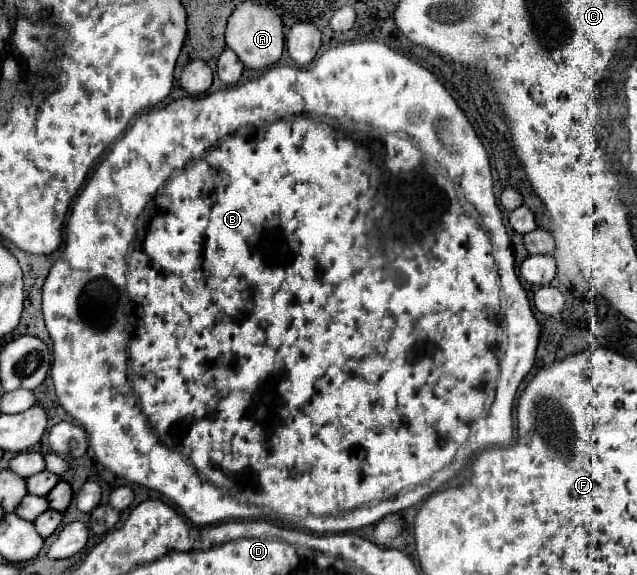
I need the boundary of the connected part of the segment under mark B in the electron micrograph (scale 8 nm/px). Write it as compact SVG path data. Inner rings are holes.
M328 26L328 33L322 33L322 45L321 45L321 47L320 47L320 49L319 49L319 50L318 50L318 53L317 53L317 55L316 55L316 58L315 58L315 60L314 60L314 61L313 61L313 62L312 62L312 63L310 63L310 67L304 67L304 69L298 69L298 67L288 67L288 65L274 65L274 67L270 67L270 69L268 69L268 71L266 71L266 73L264 73L264 75L262 75L262 77L258 77L258 79L252 79L252 81L246 81L246 83L244 83L244 85L236 85L236 87L228 87L228 89L220 89L220 91L214 91L214 93L206 93L206 95L200 95L200 97L182 97L182 99L176 99L176 101L172 101L172 103L170 103L170 105L166 105L166 107L164 107L164 109L154 109L154 111L148 111L148 113L144 113L144 115L140 115L140 117L138 117L138 119L136 119L136 123L134 123L134 125L132 125L132 127L130 127L130 129L128 129L128 131L126 131L126 133L124 133L124 135L122 135L122 139L118 139L118 141L116 141L116 143L114 143L114 147L112 147L112 151L110 151L110 153L108 153L108 155L106 155L106 159L104 159L104 161L102 161L102 163L100 163L100 165L98 165L98 169L96 169L96 171L94 171L94 175L92 175L92 179L90 179L90 181L88 181L88 182L87 182L87 183L86 183L86 185L85 185L85 187L84 187L84 188L83 188L83 189L82 189L82 193L80 193L80 195L78 195L78 196L77 196L77 197L76 197L76 200L75 200L75 201L74 201L74 202L73 202L73 205L72 205L72 211L70 211L70 219L68 219L68 225L66 225L66 239L64 239L64 251L62 251L62 255L60 255L60 257L58 257L58 259L56 259L56 261L54 261L54 265L52 265L52 267L50 267L50 273L48 273L48 277L46 277L46 283L44 283L44 287L42 287L42 313L44 313L44 321L46 321L46 329L48 329L48 333L50 333L50 339L52 339L52 357L54 357L54 359L52 359L52 369L50 369L50 375L52 375L52 381L54 381L54 387L56 387L56 393L58 393L58 401L60 401L60 405L62 405L62 407L64 407L64 411L66 411L66 413L68 413L68 415L72 415L72 417L74 417L74 419L76 419L76 421L80 421L80 425L82 425L82 427L84 427L84 429L86 429L86 433L88 433L88 441L90 441L90 447L92 447L92 451L94 451L94 455L96 455L96 459L98 459L98 461L100 461L100 463L102 463L102 465L104 465L104 467L106 467L106 469L110 469L110 471L112 471L112 473L114 473L114 475L118 475L118 477L122 477L122 479L126 479L126 481L130 481L130 483L138 483L138 485L144 485L144 487L148 487L148 489L154 489L154 491L158 491L158 493L160 493L160 494L161 494L161 496L163 496L163 497L166 497L166 499L167 499L167 500L169 500L169 501L171 501L171 502L172 502L172 504L173 504L173 505L175 505L175 506L176 506L176 507L180 507L180 509L182 509L182 513L184 513L184 515L186 515L186 517L188 517L188 519L190 519L190 521L192 521L192 523L196 523L196 525L202 525L202 527L204 527L204 525L212 525L212 523L222 523L222 521L230 521L230 519L236 519L236 521L238 521L238 519L263 519L263 520L266 520L266 521L268 521L268 522L271 522L271 523L273 523L273 522L274 522L274 523L276 523L276 524L277 524L277 525L279 525L279 526L282 526L282 525L283 525L283 526L290 526L290 527L291 527L291 528L294 528L294 529L301 529L301 530L305 530L305 529L307 529L307 530L309 530L309 531L312 531L312 532L314 532L314 533L328 533L328 531L336 531L336 533L342 533L342 531L352 531L352 529L358 529L358 527L364 527L364 525L370 525L370 523L376 523L376 521L378 521L378 519L382 519L382 517L384 517L384 515L388 515L388 513L394 513L394 511L402 511L402 509L406 509L406 507L410 507L410 505L416 505L416 503L420 503L420 501L422 501L422 499L426 499L426 497L428 497L428 495L430 495L430 493L435 493L435 492L437 492L437 491L438 491L438 490L442 490L442 489L445 489L445 488L446 488L446 487L447 487L447 484L448 484L448 481L450 481L450 479L454 479L454 478L457 478L457 477L458 477L458 476L460 476L460 475L461 475L461 474L462 474L462 473L463 473L463 472L464 472L464 469L465 469L465 467L466 467L466 464L467 464L467 462L468 462L468 460L469 460L469 459L470 459L470 457L471 457L471 456L472 456L472 455L473 455L473 456L474 456L474 455L476 455L476 454L477 454L477 453L478 453L478 452L479 452L479 451L481 451L481 450L482 450L482 449L484 449L484 447L490 447L490 445L506 445L506 443L510 443L510 439L512 439L512 401L514 401L514 395L516 395L516 391L518 391L518 387L520 387L520 383L522 383L522 379L524 379L524 377L526 377L526 373L528 373L528 371L530 371L530 369L532 369L532 365L534 365L534 357L536 357L536 345L538 345L538 335L540 335L540 327L538 327L538 321L536 321L536 317L534 317L534 313L532 313L532 307L530 307L530 303L528 303L528 299L526 299L526 293L524 293L524 289L522 289L522 285L520 285L520 281L518 281L518 277L516 277L516 271L514 271L514 251L512 251L512 247L510 247L510 237L508 237L508 233L506 233L506 227L504 227L504 221L502 221L502 213L501 213L501 211L500 211L500 209L499 209L499 207L498 207L498 204L497 204L497 202L496 202L496 196L495 196L495 194L494 194L494 191L493 191L493 178L492 178L492 173L491 173L491 168L490 168L490 163L488 163L488 155L486 155L486 151L484 151L484 145L482 145L482 143L480 143L480 139L478 139L478 137L476 137L476 133L474 133L474 129L472 129L472 125L470 125L470 121L468 121L468 119L466 119L466 115L464 115L464 113L462 113L462 111L460 111L460 107L458 107L458 105L456 105L456 101L454 101L454 99L452 99L452 97L450 97L450 93L448 93L448 91L446 91L446 89L444 89L444 85L442 85L442 83L440 83L440 81L438 81L438 79L436 79L436 77L434 77L434 75L432 75L432 73L430 73L430 71L428 71L428 69L424 69L424 67L420 67L420 65L416 65L416 63L414 63L414 61L410 61L410 59L408 59L408 57L406 57L406 55L402 55L402 53L396 53L396 51L392 51L392 49L390 49L390 47L388 47L388 45L384 45L384 43L378 43L378 41L364 41L364 40L361 40L361 41L360 41L360 43L359 43L359 41L358 41L358 42L356 42L356 41L352 41L352 42L349 42L349 43L346 43L346 44L343 44L343 45L339 45L339 44L337 44L337 45L336 45L336 46L333 46L333 45L332 45L332 44L331 44L331 42L330 42L330 40L332 40L332 39L331 39L331 38L332 38L332 37L333 37L333 36L334 36L334 33L333 33L333 31L332 31L332 30L330 30L330 29L329 29L329 26ZM488 391L495 391L495 396L494 396L494 398L492 398L492 397L491 397L491 396L490 396L490 398L489 398L489 397L488 397ZM266 425L274 425L274 431L272 431L272 433L262 433L262 427L266 427ZM426 479L430 479L430 483L424 483L424 485L420 485L420 487L416 487L416 489L412 489L412 491L408 491L408 493L406 493L406 495L404 495L404 493L400 493L400 495L396 495L396 493L398 493L398 491L400 491L400 489L404 489L404 487L412 487L412 485L418 485L418 483L422 483L422 481L426 481Z

